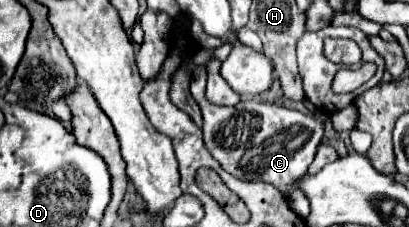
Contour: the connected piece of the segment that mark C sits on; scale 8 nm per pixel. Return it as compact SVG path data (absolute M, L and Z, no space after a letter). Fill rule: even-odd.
M195 70L191 94L203 114L203 142L209 154L233 176L241 180L261 180L273 184L281 194L289 194L307 174L315 150L323 138L323 112L307 116L299 110L257 100L241 100L235 106L215 106L205 98L205 70Z

